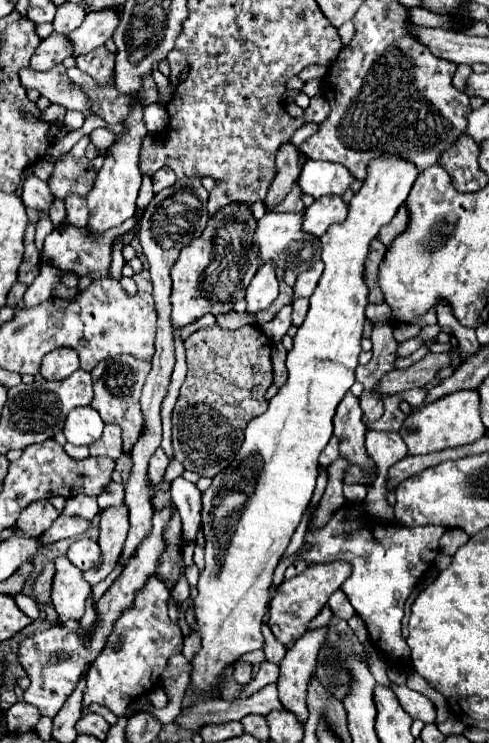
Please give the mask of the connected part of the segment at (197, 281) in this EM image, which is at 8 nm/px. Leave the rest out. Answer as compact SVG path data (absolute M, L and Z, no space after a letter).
M226 205L216 213L202 237L196 237L188 247L180 251L176 265L172 267L172 327L184 327L206 313L220 315L232 311L238 299L244 299L248 283L258 269L256 247L252 241L256 221L246 205Z

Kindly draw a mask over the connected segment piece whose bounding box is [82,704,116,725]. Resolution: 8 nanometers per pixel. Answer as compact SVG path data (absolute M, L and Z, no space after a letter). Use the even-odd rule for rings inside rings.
M92 704L82 710L82 715L86 715L88 713L96 713L101 715L106 721L108 721L108 725L116 725L116 715L114 715L110 709L102 705Z

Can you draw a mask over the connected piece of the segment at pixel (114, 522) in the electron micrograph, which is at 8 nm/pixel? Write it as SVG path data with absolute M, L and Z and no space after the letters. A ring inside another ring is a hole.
M110 507L102 513L100 519L100 537L98 537L98 545L100 545L100 561L96 567L84 571L84 579L90 585L96 585L100 581L104 581L110 571L114 569L114 565L118 563L118 557L122 553L122 545L126 541L128 535L128 507Z

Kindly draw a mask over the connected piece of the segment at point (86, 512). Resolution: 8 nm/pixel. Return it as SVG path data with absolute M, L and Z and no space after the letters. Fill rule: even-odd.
M76 495L66 499L66 505L62 509L62 515L68 517L84 517L84 519L92 519L98 513L98 503L96 497L88 497L88 495Z

